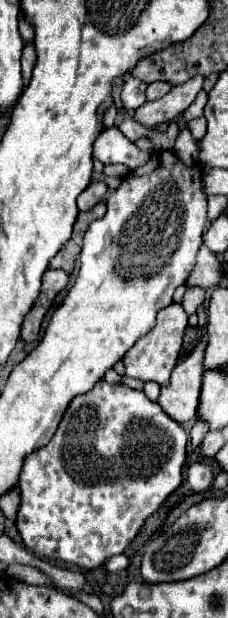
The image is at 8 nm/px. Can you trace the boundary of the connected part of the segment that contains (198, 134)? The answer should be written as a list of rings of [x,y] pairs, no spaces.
[[[197,117],[197,119],[193,119],[193,121],[189,121],[189,131],[191,131],[191,135],[193,135],[193,139],[195,139],[195,143],[197,143],[197,147],[201,147],[201,137],[205,135],[205,129],[207,129],[207,123],[205,123],[205,117]]]

